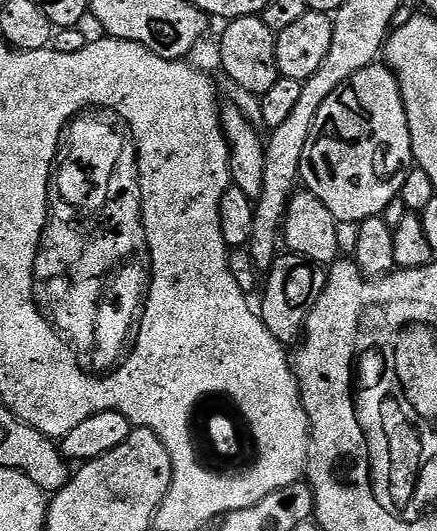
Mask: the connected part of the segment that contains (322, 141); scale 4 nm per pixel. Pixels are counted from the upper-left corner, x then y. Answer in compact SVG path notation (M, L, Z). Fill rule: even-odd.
M385 65L355 73L319 109L307 149L303 149L301 178L304 190L323 201L338 224L356 225L364 219L384 216L413 170L411 129L399 89L399 81Z

